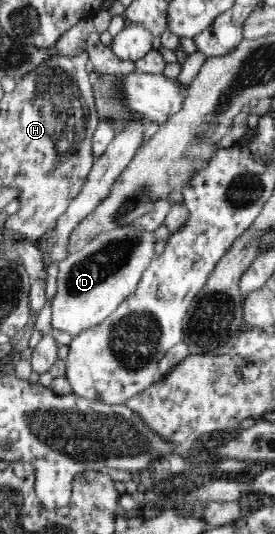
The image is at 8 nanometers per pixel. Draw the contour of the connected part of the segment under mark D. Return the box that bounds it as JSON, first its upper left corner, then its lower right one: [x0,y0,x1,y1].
[52,225,156,338]

